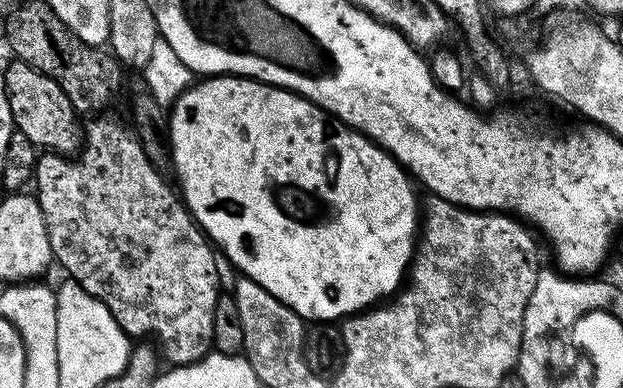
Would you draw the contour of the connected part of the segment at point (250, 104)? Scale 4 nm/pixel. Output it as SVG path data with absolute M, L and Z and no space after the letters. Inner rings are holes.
M208 76L198 82L192 83L170 105L171 162L174 175L179 175L177 188L181 199L212 245L222 255L224 252L240 268L238 271L242 275L269 290L273 298L289 306L307 322L339 322L394 296L408 275L417 240L417 225L421 220L420 205L415 205L416 185L407 169L374 140L344 124L332 113L323 111L298 92L263 84L260 80L249 80L246 76Z

